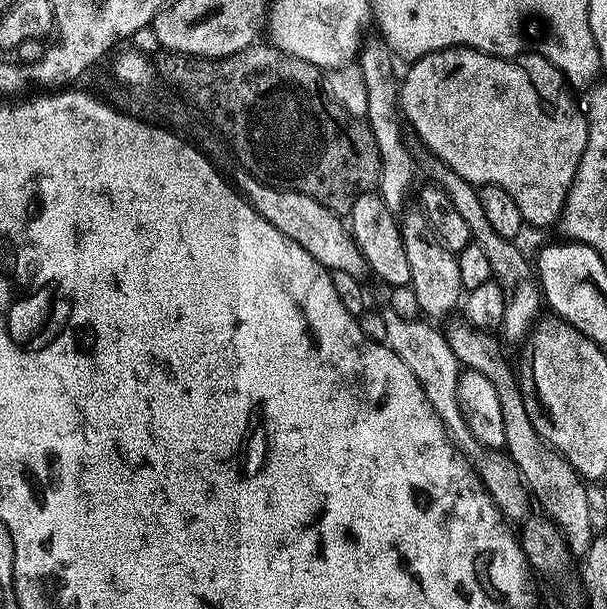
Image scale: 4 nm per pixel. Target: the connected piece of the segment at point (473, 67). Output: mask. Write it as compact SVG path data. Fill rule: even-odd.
M458 47L456 49L440 49L429 53L425 57L418 57L412 62L409 70L404 70L403 80L399 85L399 109L404 120L417 132L417 137L437 156L436 160L445 165L451 171L455 171L464 179L470 181L474 187L483 185L498 185L515 199L519 211L523 215L526 226L532 225L553 225L562 220L565 212L565 201L569 198L569 192L576 179L579 165L583 159L583 151L587 147L587 131L589 130L588 120L581 117L556 117L547 106L541 102L541 93L533 86L533 81L517 66L516 60L507 57L496 57L490 53L481 53L477 49Z

